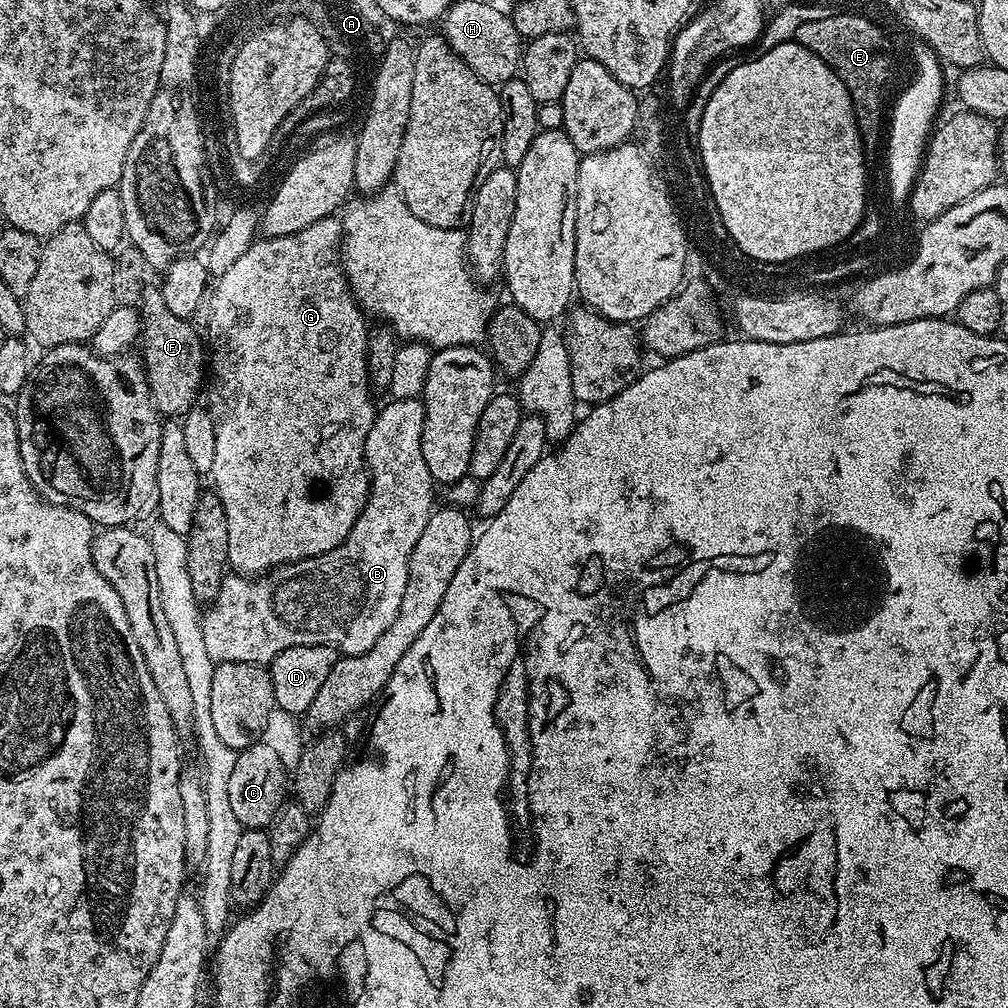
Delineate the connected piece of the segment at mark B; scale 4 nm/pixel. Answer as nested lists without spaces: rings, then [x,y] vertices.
[[[393,400],[387,401],[388,405],[381,407],[374,418],[374,426],[370,426],[370,434],[366,434],[366,446],[364,447],[364,463],[370,469],[370,483],[368,486],[368,501],[360,516],[354,522],[350,534],[342,543],[321,556],[299,560],[297,564],[281,564],[267,574],[261,574],[255,578],[249,578],[243,574],[225,575],[222,586],[218,590],[218,598],[201,615],[202,639],[206,642],[206,654],[219,663],[226,662],[250,662],[251,664],[271,665],[275,656],[279,656],[282,650],[287,648],[303,648],[305,646],[327,646],[336,649],[337,653],[344,656],[361,656],[390,630],[390,622],[398,618],[398,610],[402,606],[402,594],[406,594],[406,582],[410,570],[410,554],[414,554],[414,546],[418,538],[422,538],[422,530],[426,530],[426,522],[432,517],[434,503],[432,504],[432,488],[434,481],[429,468],[426,467],[426,458],[422,458],[422,422],[424,421],[424,401],[418,400]]]

